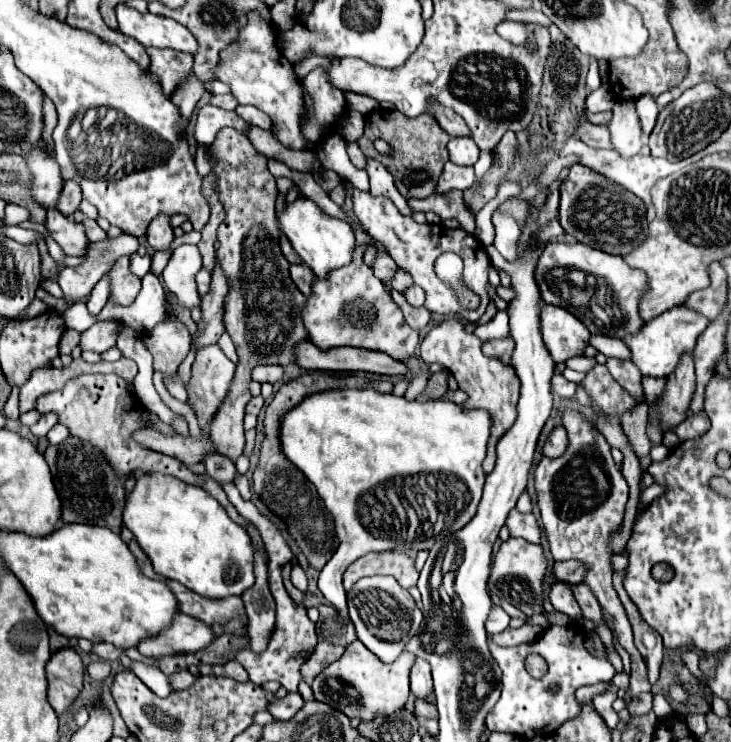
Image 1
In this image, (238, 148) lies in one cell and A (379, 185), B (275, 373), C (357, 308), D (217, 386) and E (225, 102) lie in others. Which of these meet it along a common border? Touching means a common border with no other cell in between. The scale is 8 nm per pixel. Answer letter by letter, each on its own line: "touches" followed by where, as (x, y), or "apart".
A: apart
B: touches (263, 364)
C: touches (301, 319)
D: touches (223, 398)
E: apart

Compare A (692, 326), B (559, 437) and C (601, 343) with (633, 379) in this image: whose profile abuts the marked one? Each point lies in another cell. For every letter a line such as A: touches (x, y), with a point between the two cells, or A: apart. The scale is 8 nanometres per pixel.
A: touches (636, 367)
B: apart
C: touches (618, 358)

